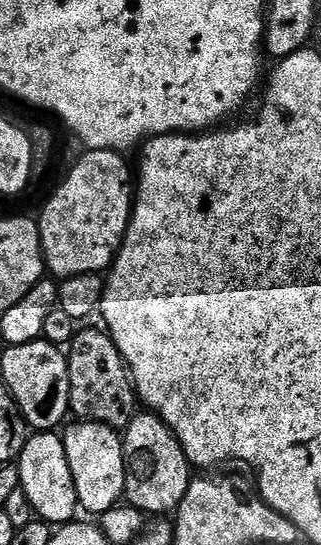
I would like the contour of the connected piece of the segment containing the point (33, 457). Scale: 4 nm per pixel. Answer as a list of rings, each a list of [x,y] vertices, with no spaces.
[[[34,432],[28,436],[26,445],[17,460],[19,468],[19,485],[21,495],[31,502],[31,507],[36,511],[42,522],[52,525],[62,525],[72,522],[76,518],[75,511],[80,510],[77,489],[73,485],[73,473],[69,473],[69,461],[65,456],[65,447],[62,436],[56,432]]]

